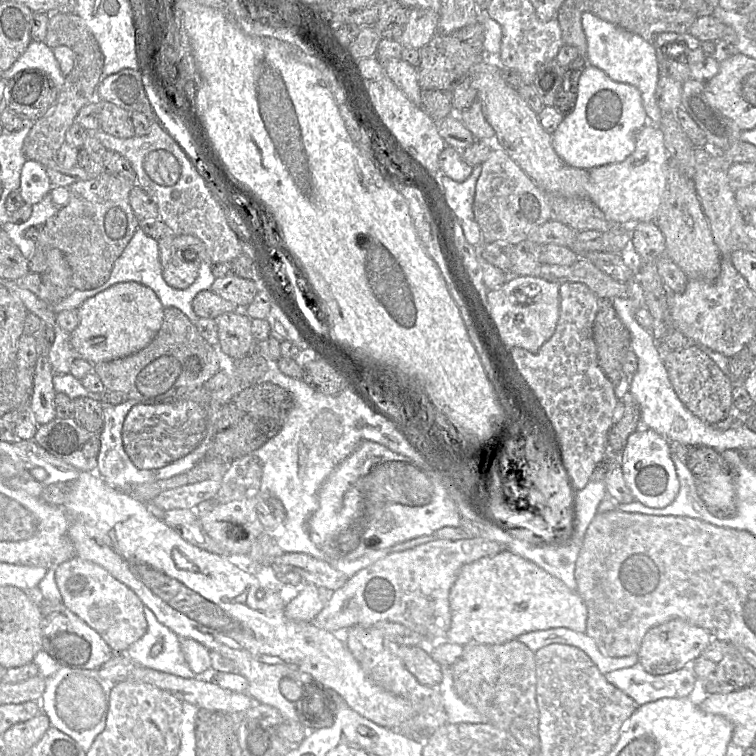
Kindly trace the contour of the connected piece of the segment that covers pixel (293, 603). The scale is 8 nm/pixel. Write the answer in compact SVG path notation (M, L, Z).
M305 582L297 596L286 603L285 616L293 621L313 622L333 591L322 591L316 585Z

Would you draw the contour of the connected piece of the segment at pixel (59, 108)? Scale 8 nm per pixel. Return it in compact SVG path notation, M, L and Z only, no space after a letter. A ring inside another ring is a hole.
M51 13L45 43L51 49L59 46L69 47L75 52L75 63L73 70L65 77L56 103L45 116L34 122L23 143L22 153L26 160L40 162L44 167L46 163L55 161L60 147L65 142L66 131L74 123L79 110L89 103L100 100L97 98L97 86L101 81L104 65L103 54L97 40L76 13Z

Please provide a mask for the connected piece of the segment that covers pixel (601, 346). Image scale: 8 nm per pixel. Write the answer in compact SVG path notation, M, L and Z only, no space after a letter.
M598 298L594 341L599 366L615 386L624 376L622 366L624 356L630 350L630 333L615 311L611 299Z

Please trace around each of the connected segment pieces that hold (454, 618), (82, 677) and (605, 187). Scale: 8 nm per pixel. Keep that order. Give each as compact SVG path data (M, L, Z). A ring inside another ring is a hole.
M509 550L464 565L450 590L449 605L451 625L445 640L462 646L469 643L502 644L527 632L551 628L568 628L586 633L588 612L578 592L569 589L560 579L535 563Z
M60 667L60 669L50 676L49 678L46 679L46 687L45 691L42 694L42 697L40 699L40 706L41 710L44 714L47 715L50 721L50 725L57 728L58 730L62 731L63 733L67 734L70 736L72 739L74 739L81 747L82 749L87 752L92 743L94 742L95 738L105 729L106 727L106 721L107 721L107 715L109 711L109 703L110 703L110 691L112 688L112 685L116 683L109 682L108 680L105 680L100 677L98 674L97 669L80 669L80 668L68 668L68 667Z
M649 123L638 132L635 150L624 161L589 171L587 198L616 225L654 221L666 188L669 162L662 131Z

